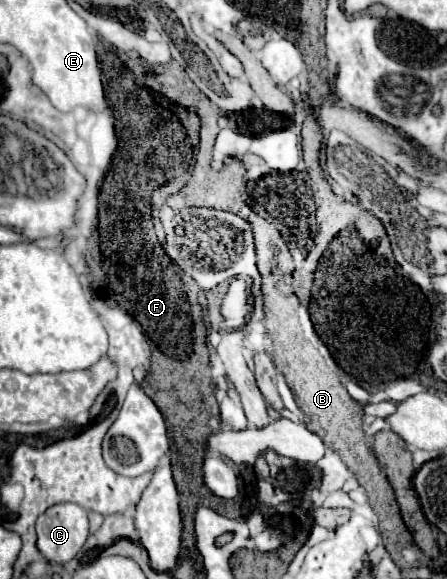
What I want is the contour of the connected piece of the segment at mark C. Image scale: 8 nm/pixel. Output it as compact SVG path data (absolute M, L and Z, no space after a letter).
M75 503L53 505L37 519L37 549L49 563L71 561L87 537L87 511Z

